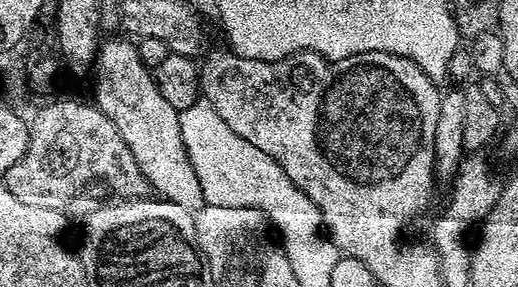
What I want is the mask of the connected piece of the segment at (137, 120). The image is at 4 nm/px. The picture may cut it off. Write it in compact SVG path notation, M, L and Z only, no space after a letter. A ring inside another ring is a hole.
M125 37L120 38L106 38L97 52L97 84L93 87L92 96L95 105L117 124L119 137L127 141L127 149L131 149L131 157L135 157L146 184L150 188L154 187L157 190L154 192L160 198L175 205L200 209L206 206L205 197L183 145L179 112L171 109L169 102L163 101L163 93L159 93L154 72L148 67L142 67L137 43Z

